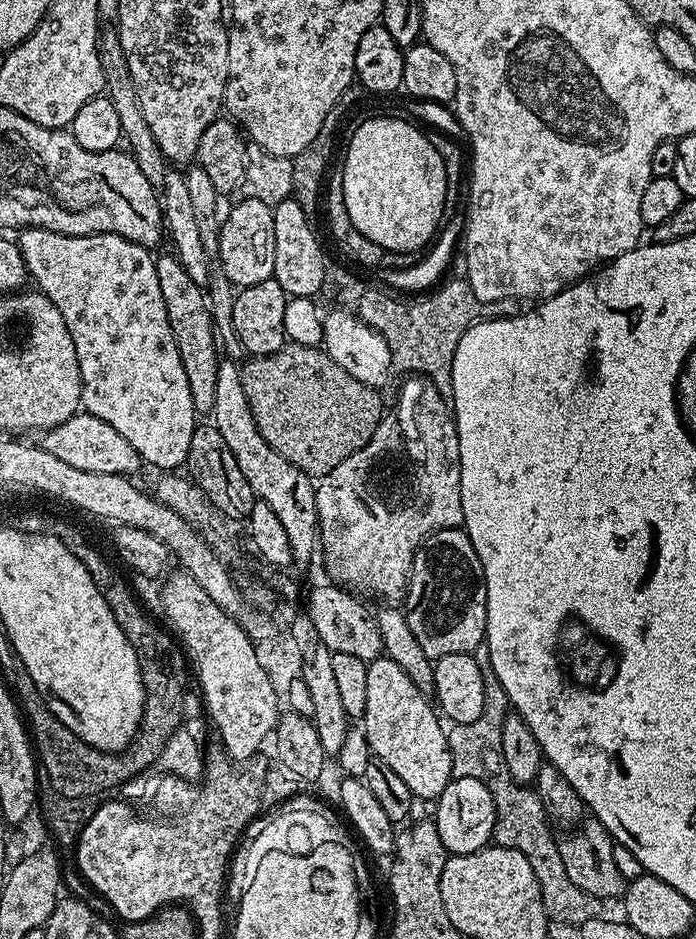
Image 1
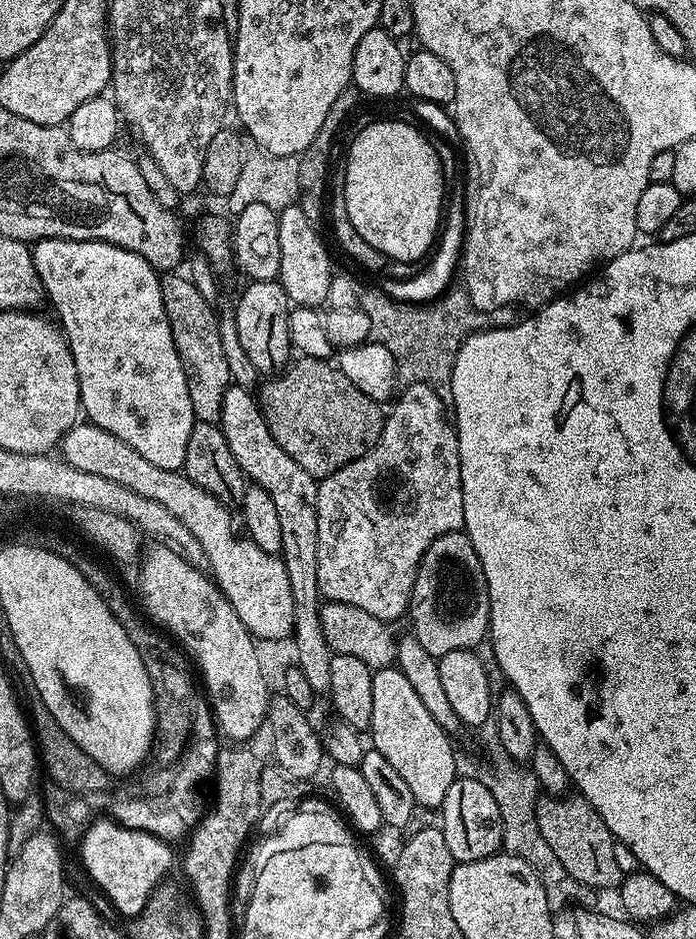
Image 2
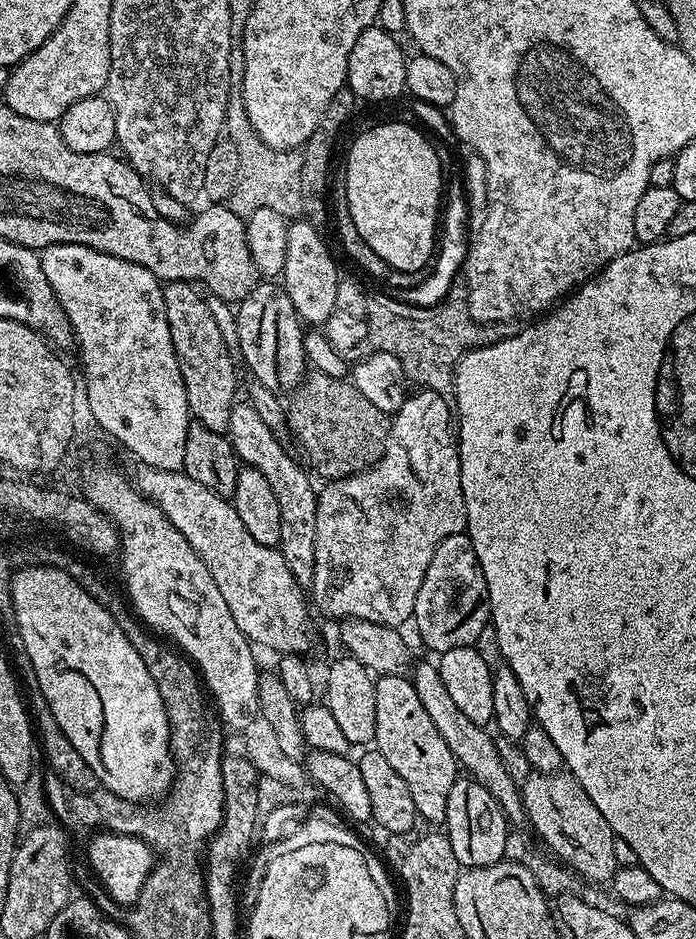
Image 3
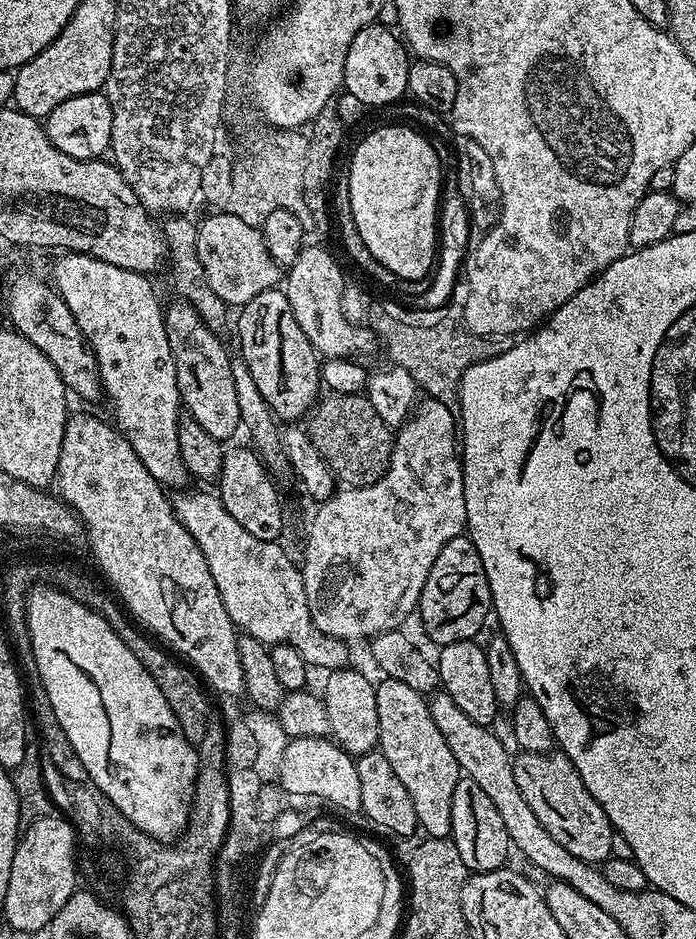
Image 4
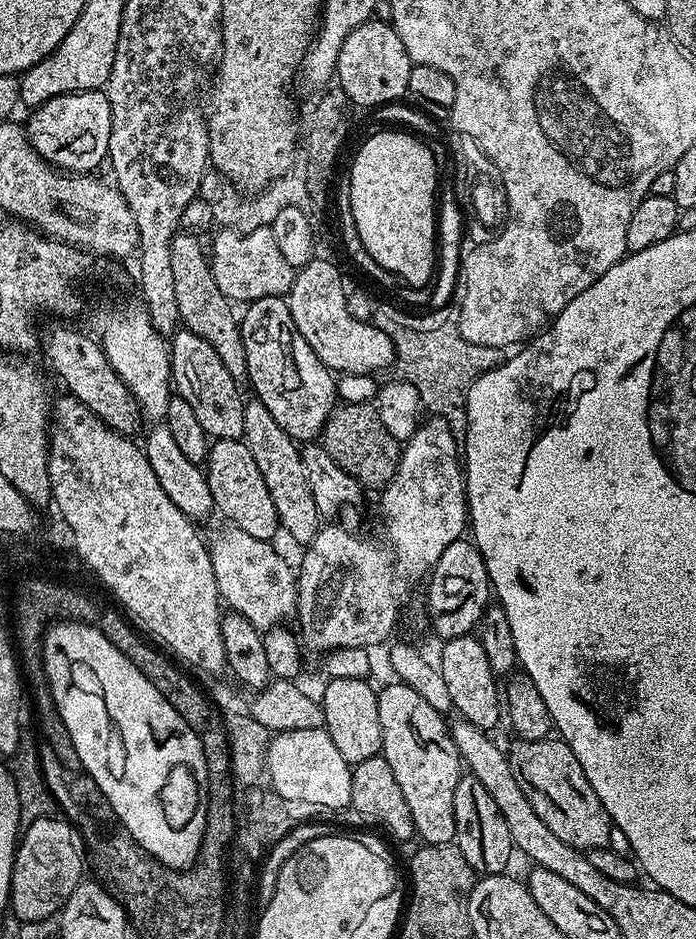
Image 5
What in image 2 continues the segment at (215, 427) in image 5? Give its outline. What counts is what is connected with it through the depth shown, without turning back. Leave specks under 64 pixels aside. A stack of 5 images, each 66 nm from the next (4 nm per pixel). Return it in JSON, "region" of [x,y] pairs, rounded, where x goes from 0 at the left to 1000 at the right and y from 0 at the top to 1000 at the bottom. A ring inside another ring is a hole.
{"region":[[[236,292],[230,294],[233,322],[239,326],[239,339],[244,343],[244,351],[250,360],[250,368],[256,373],[256,381],[261,386],[261,394],[267,398],[267,411],[273,415],[273,432],[283,447],[315,448],[319,441],[319,423],[328,410],[335,408],[330,390],[325,390],[325,373],[319,373],[316,359],[316,338],[312,329],[296,322],[279,300],[269,293]]]}

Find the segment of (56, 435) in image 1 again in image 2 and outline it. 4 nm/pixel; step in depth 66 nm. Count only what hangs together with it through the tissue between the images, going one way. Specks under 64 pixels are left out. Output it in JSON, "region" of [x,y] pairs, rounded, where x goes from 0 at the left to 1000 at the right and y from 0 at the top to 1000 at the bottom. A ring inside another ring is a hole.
{"region":[[[112,449],[92,463],[83,474],[89,489],[112,501],[145,506],[171,518],[184,519],[193,526],[231,536],[254,550],[261,558],[284,573],[295,586],[302,608],[316,632],[336,645],[336,654],[348,658],[348,667],[368,682],[411,681],[422,667],[422,637],[417,633],[417,616],[411,616],[411,603],[395,588],[376,586],[359,573],[339,571],[333,563],[329,542],[313,530],[296,526],[263,502],[246,503],[210,492],[198,479],[187,479],[175,466],[164,466],[152,458],[131,449]]]}

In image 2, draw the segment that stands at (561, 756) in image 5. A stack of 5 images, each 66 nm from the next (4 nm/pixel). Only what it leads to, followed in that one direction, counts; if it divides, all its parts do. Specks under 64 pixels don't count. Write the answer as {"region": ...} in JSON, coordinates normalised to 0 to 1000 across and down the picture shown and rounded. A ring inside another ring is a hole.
{"region":[[[812,846],[797,850],[777,850],[770,853],[770,870],[773,884],[779,884],[779,892],[784,892],[796,911],[807,917],[807,922],[813,922],[816,930],[830,940],[852,948],[884,947],[889,942],[894,930],[882,914],[882,901],[888,896],[871,875],[865,875],[853,858],[848,858],[838,848]]]}

